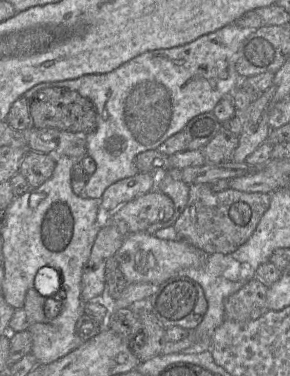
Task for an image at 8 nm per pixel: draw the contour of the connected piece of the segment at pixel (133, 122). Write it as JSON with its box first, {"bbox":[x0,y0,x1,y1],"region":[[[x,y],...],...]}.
{"bbox":[21,25,254,200],"region":[[[227,25],[181,46],[145,52],[105,74],[88,74],[72,80],[37,84],[21,97],[30,99],[41,89],[60,87],[76,91],[93,102],[97,111],[97,126],[93,132],[85,136],[85,139],[86,155],[93,158],[96,170],[88,178],[84,196],[100,200],[107,187],[139,172],[135,164],[138,154],[156,150],[169,137],[183,131],[192,118],[212,112],[221,99],[230,97],[241,82],[235,69],[237,52],[242,42],[254,31],[251,28]]]}

